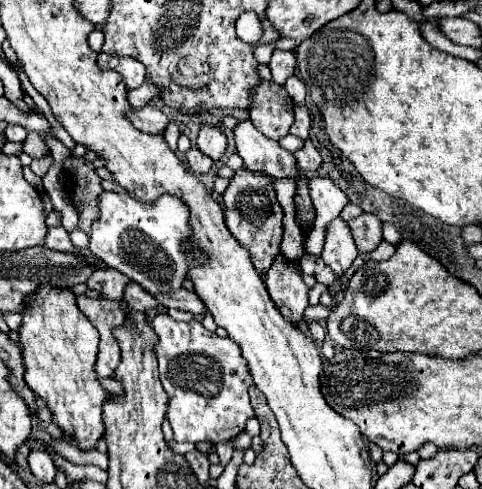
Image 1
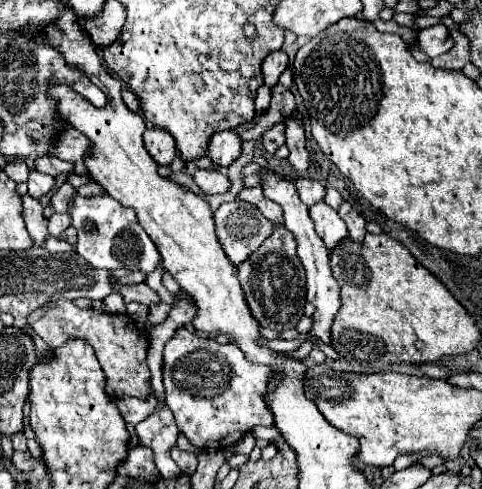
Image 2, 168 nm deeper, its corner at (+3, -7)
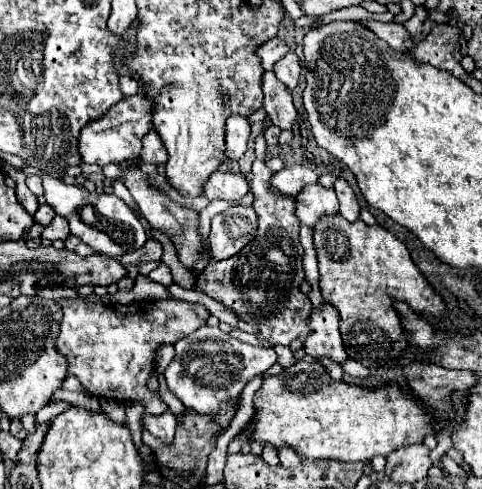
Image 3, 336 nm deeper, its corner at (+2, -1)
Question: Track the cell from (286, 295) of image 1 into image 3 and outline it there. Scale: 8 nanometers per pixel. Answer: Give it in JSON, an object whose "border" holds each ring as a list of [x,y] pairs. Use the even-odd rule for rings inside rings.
{"border":[[[260,133],[256,137],[256,159],[250,181],[250,189],[256,195],[252,207],[258,213],[258,231],[254,241],[250,241],[242,253],[236,253],[226,261],[210,261],[198,275],[194,287],[230,307],[238,319],[258,327],[258,339],[290,345],[290,341],[306,337],[312,303],[308,295],[300,291],[306,275],[302,267],[304,247],[300,245],[300,221],[294,215],[294,199],[270,193],[270,179],[274,173],[264,165],[264,151],[266,143]]]}

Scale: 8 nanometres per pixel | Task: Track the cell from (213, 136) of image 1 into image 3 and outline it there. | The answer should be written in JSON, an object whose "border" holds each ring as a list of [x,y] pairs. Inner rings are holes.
{"border":[[[232,115],[226,121],[226,151],[228,159],[240,159],[246,153],[246,143],[250,137],[250,123],[246,117]]]}

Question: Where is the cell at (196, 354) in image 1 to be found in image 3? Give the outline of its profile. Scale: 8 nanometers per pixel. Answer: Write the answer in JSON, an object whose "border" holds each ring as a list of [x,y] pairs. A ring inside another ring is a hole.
{"border":[[[200,327],[192,335],[180,339],[176,345],[176,357],[168,365],[164,377],[168,391],[174,393],[188,409],[214,417],[212,421],[220,425],[214,433],[214,441],[230,427],[232,419],[226,415],[232,411],[230,401],[238,399],[242,389],[256,375],[266,373],[276,363],[276,353],[270,347],[252,347],[232,339],[228,333],[222,333],[218,327]]]}

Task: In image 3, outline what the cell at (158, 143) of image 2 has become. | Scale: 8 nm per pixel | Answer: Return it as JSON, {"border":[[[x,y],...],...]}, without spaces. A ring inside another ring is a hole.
{"border":[[[152,129],[150,133],[146,133],[146,137],[142,139],[140,159],[144,163],[154,163],[154,165],[160,165],[160,163],[168,161],[168,153],[166,153],[166,149],[162,145],[162,139],[158,137],[156,129]]]}

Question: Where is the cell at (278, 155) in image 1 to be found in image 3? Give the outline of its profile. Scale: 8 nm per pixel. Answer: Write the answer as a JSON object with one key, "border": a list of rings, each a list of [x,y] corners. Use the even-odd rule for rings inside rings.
{"border":[[[324,303],[322,307],[316,307],[312,311],[310,333],[306,335],[304,353],[310,357],[328,355],[338,363],[346,359],[346,351],[338,329],[338,309],[334,309],[334,305]]]}

